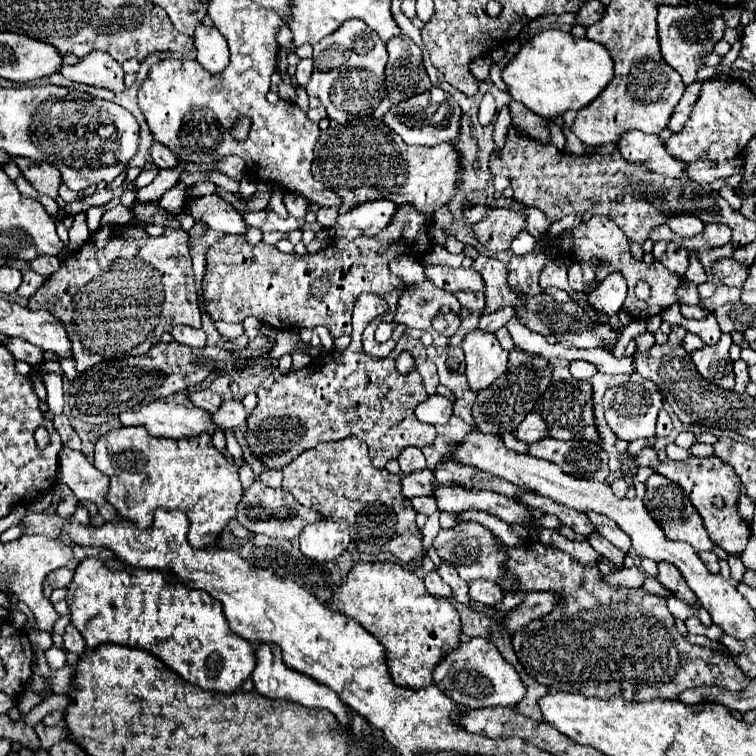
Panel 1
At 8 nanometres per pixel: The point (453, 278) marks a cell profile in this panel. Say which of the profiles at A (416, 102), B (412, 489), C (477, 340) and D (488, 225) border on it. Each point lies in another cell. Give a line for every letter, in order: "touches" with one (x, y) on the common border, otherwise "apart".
A: apart
B: apart
C: apart
D: apart

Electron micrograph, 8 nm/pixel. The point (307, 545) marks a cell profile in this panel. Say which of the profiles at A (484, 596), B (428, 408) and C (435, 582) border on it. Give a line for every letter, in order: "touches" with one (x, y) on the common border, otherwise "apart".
A: apart
B: apart
C: apart

